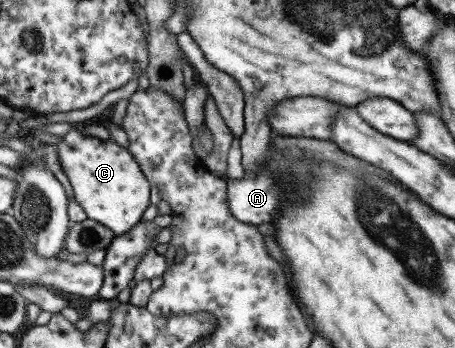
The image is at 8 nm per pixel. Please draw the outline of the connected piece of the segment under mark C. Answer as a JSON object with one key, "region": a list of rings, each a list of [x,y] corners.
{"region":[[[70,124],[70,131],[66,132],[60,140],[54,144],[58,162],[62,172],[68,178],[73,188],[73,197],[86,214],[86,218],[95,220],[110,229],[114,235],[122,235],[130,230],[141,218],[144,209],[149,205],[149,183],[142,176],[138,164],[130,158],[128,150],[118,145],[113,140],[108,142],[96,137],[85,137]]]}

